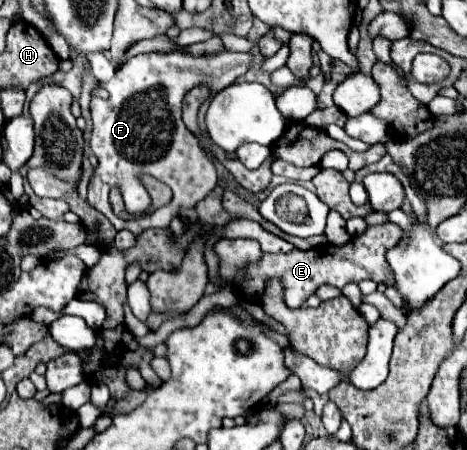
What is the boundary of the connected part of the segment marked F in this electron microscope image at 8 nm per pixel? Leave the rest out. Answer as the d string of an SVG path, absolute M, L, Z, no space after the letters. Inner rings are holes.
M180 49L144 53L118 67L110 81L98 83L98 87L104 87L110 93L110 99L92 97L90 101L90 117L94 123L90 145L92 153L98 157L98 165L88 183L88 203L106 215L116 229L128 229L134 235L140 235L150 227L168 227L182 207L194 207L202 201L216 187L218 177L216 167L200 147L200 141L182 123L182 99L198 85L206 85L210 93L218 93L246 75L250 65L252 53L234 53L226 49L214 55L190 55ZM142 173L150 173L166 183L172 189L174 199L160 209L138 215L136 219L118 219L108 201L110 187L130 187L128 197L132 197L132 191L140 189L138 177Z

